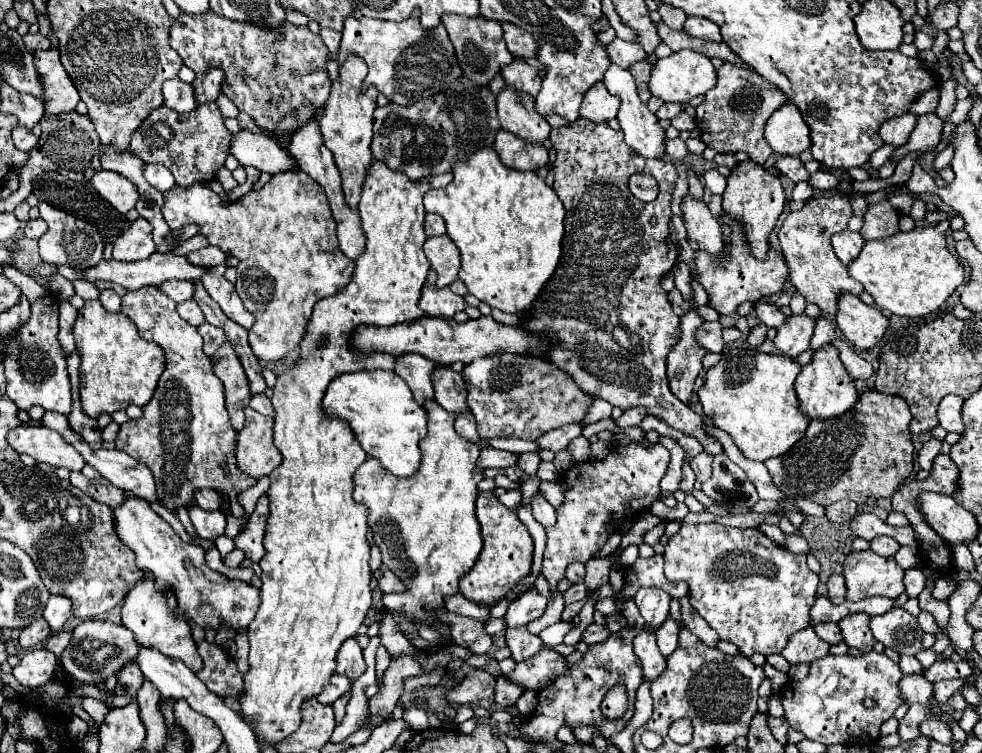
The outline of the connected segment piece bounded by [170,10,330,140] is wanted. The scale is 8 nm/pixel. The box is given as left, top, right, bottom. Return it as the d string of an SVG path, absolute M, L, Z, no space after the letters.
M212 10L200 16L180 14L170 28L170 46L180 54L184 64L190 66L196 74L204 74L210 68L224 70L222 92L238 106L240 112L250 114L258 128L272 132L276 140L284 138L284 134L292 138L292 134L298 128L302 128L304 124L308 124L308 120L316 116L316 112L324 106L330 94L330 76L326 70L328 48L322 44L320 34L310 32L308 26L294 26L290 22L284 22L282 28L274 30L274 28L234 22L224 16L216 16L216 12Z

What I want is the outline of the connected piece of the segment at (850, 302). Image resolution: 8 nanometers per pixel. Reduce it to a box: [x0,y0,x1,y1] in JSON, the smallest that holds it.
[836,292,888,350]

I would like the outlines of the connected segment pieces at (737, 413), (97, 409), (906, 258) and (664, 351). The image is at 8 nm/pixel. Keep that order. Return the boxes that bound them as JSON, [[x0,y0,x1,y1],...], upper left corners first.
[[698,348,810,462],[74,300,164,418],[848,220,964,318],[520,118,722,454]]

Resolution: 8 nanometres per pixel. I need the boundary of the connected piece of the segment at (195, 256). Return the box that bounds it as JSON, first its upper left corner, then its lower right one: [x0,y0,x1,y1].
[188,246,226,268]

